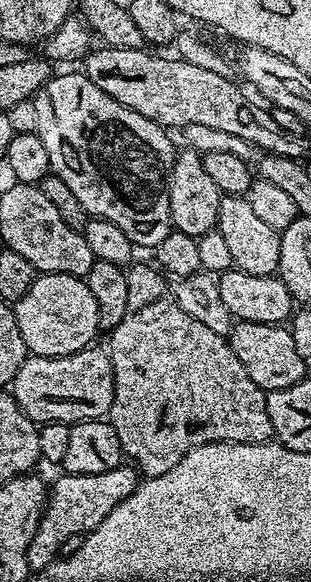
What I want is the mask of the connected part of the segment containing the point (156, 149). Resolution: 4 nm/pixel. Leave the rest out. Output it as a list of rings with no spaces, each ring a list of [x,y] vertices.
[[[82,72],[55,73],[32,101],[40,115],[36,132],[44,140],[51,171],[72,188],[87,215],[116,224],[135,247],[158,247],[172,229],[168,179],[176,146],[170,143],[169,133],[112,100]]]

